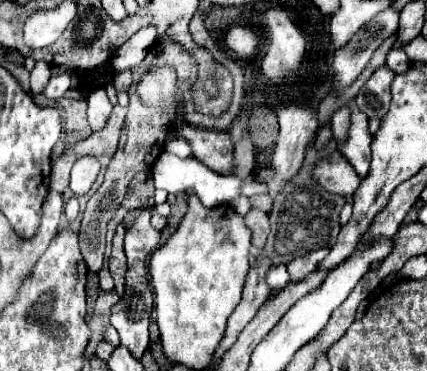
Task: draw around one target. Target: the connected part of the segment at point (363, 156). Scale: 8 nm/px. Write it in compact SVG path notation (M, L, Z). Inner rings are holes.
M352 103L350 135L348 141L340 147L340 151L352 163L356 173L360 173L360 177L366 177L370 169L370 143L372 143L372 135L368 131L368 119Z

